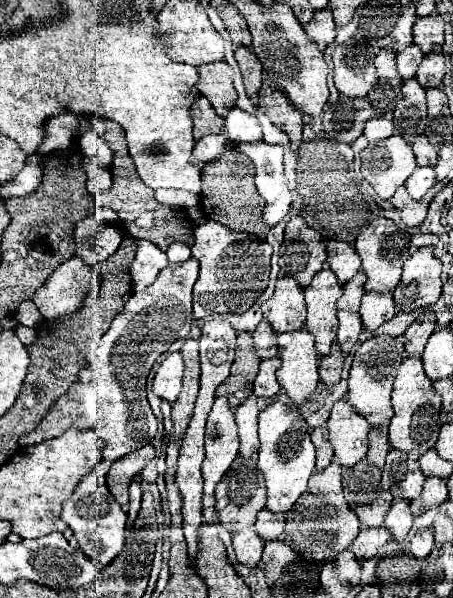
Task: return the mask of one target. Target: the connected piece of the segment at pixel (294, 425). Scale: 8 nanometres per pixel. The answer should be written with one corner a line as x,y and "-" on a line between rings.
281,402
269,404
259,414
259,460
257,468
267,486
267,510
273,514
289,512
297,498
305,492
307,480
315,468
315,446
309,438
311,428
305,424
303,414
297,408
289,408

